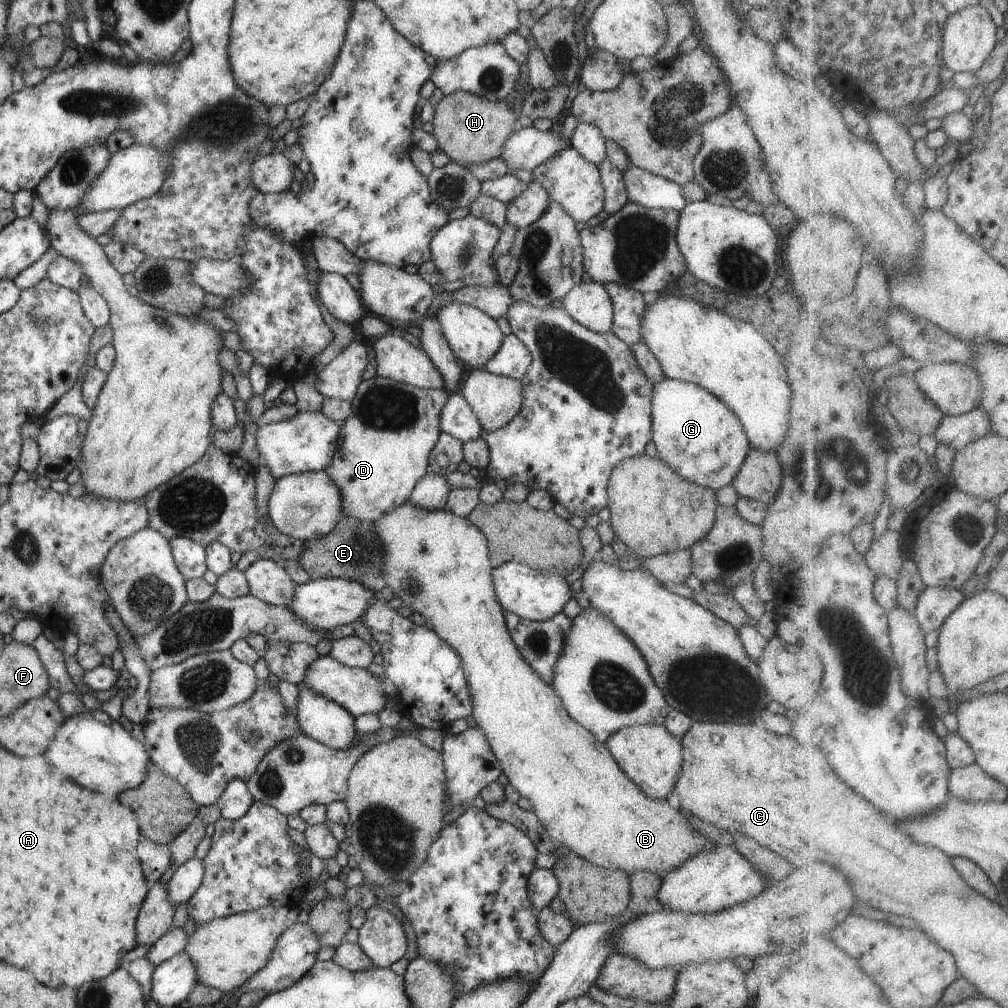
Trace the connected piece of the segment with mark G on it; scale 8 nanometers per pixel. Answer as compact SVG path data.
M664 378L652 392L652 442L660 460L686 480L720 490L731 485L751 449L744 427L717 396L690 382Z

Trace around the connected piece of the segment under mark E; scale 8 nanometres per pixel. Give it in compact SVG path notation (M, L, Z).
M344 514L330 534L305 542L299 563L312 579L350 579L365 584L379 595L380 588L384 588L384 546L373 526L371 520L358 520Z

